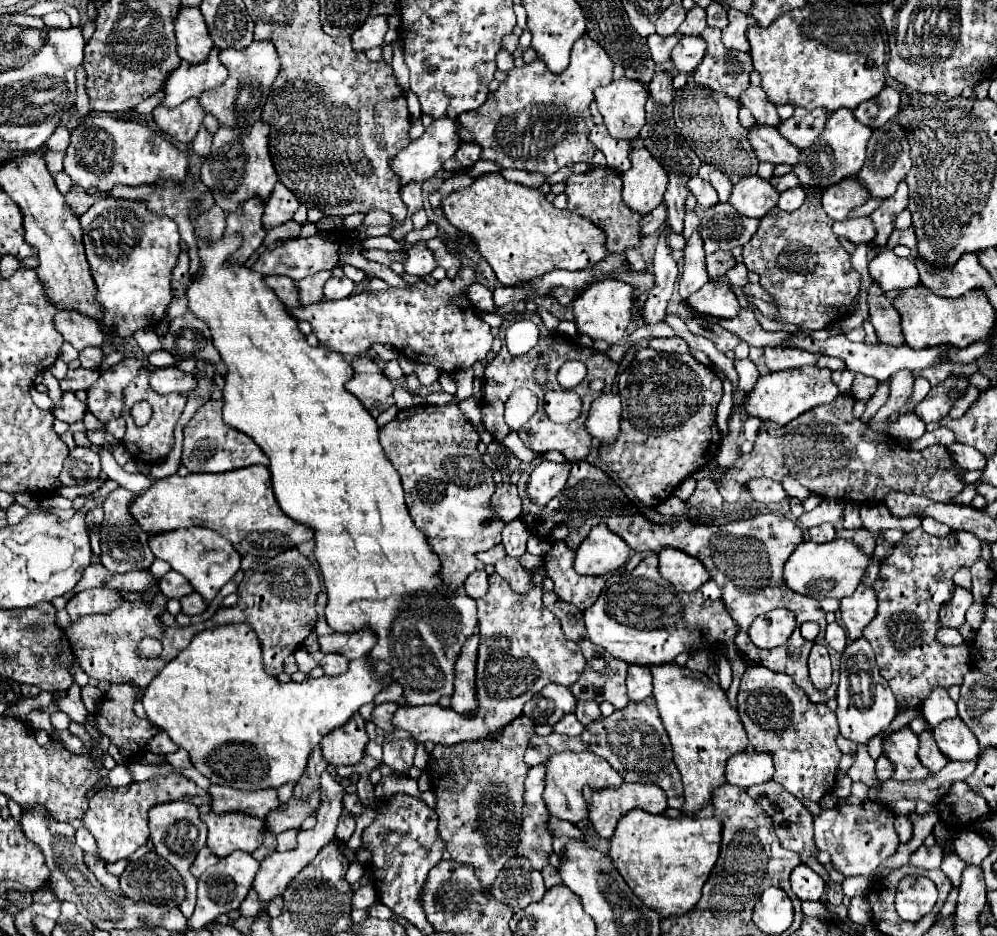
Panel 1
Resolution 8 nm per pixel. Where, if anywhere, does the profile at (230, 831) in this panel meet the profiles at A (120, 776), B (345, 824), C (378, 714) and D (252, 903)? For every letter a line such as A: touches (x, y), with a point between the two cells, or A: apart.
A: apart
B: apart
C: apart
D: apart

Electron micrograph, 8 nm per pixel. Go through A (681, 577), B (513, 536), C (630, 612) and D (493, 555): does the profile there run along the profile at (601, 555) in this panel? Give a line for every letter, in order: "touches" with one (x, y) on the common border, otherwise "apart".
A: apart
B: apart
C: touches (613, 572)
D: apart

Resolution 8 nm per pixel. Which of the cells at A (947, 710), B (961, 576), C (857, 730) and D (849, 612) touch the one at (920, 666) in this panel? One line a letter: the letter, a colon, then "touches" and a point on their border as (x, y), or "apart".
A: touches (930, 693)
B: touches (955, 572)
C: touches (879, 670)
D: touches (876, 611)

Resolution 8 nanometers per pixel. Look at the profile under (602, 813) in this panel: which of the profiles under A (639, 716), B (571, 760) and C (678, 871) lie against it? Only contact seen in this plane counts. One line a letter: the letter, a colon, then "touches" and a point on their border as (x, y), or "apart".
A: touches (654, 784)
B: touches (594, 789)
C: touches (631, 810)

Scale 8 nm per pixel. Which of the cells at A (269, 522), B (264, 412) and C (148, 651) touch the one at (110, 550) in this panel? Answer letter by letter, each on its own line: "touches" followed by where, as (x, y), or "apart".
A: touches (135, 520)
B: apart
C: apart

